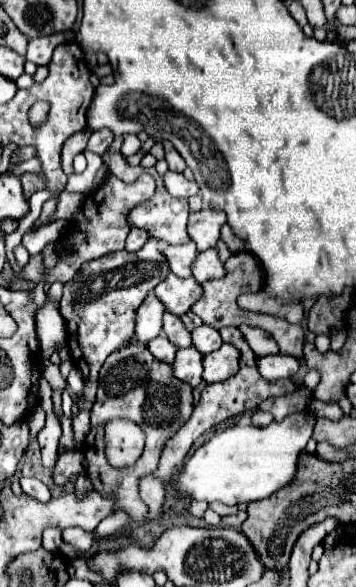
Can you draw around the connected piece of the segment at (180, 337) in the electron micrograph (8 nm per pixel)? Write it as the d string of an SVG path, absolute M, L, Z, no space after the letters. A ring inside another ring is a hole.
M170 312L164 314L164 334L170 338L172 344L176 344L178 348L188 348L192 346L192 336L186 330L186 326L182 324L182 320Z

